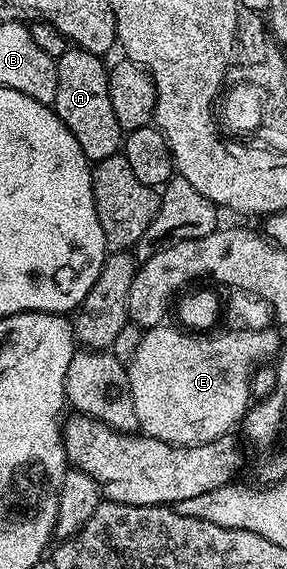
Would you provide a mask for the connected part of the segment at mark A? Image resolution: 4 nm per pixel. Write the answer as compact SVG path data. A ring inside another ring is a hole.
M69 48L55 63L57 72L57 92L53 109L65 128L77 136L81 152L85 152L87 161L94 164L109 156L120 153L125 137L117 116L113 116L113 104L109 104L108 67L100 55L85 52L78 48Z

